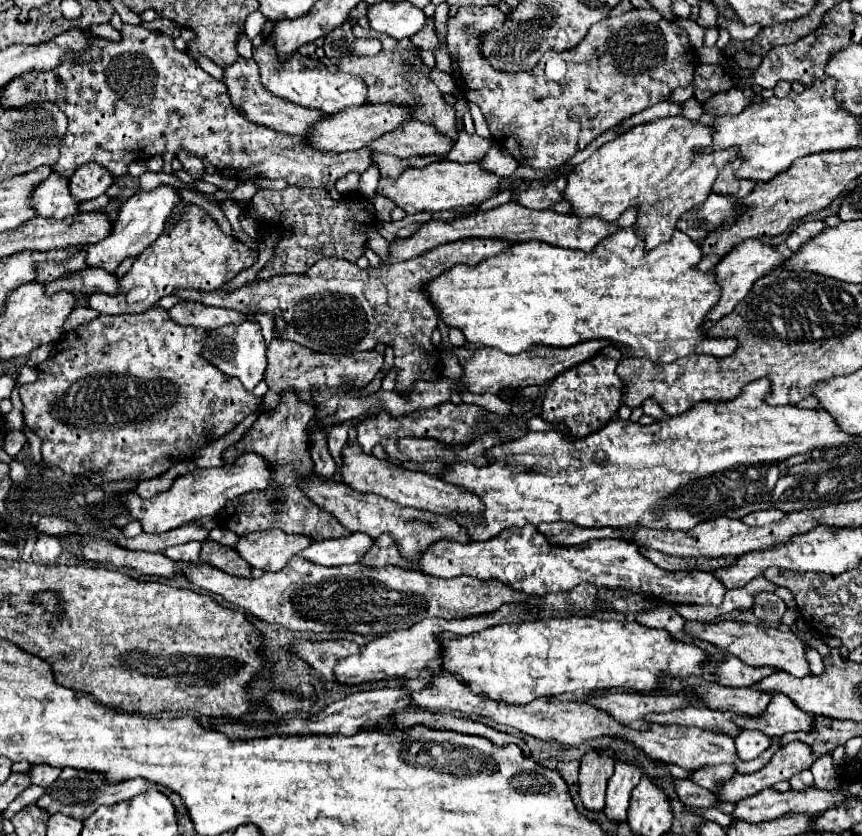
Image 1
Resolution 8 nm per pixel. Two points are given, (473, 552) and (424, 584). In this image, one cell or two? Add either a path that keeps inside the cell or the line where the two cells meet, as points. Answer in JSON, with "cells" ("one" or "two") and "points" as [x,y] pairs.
{"cells":"two","points":[[390,565],[398,565],[398,567],[418,571],[422,570],[424,573],[434,577],[441,577],[442,579],[467,575],[479,580],[501,581]]}

